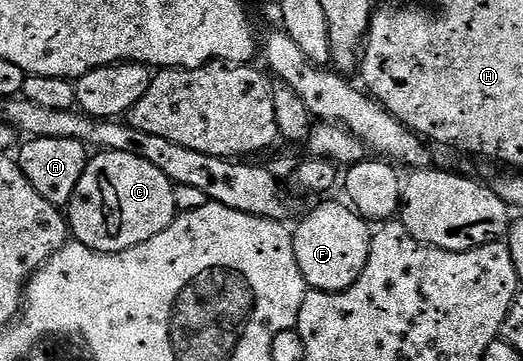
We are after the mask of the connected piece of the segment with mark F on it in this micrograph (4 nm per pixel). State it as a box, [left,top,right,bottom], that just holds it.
[293,199,372,293]

